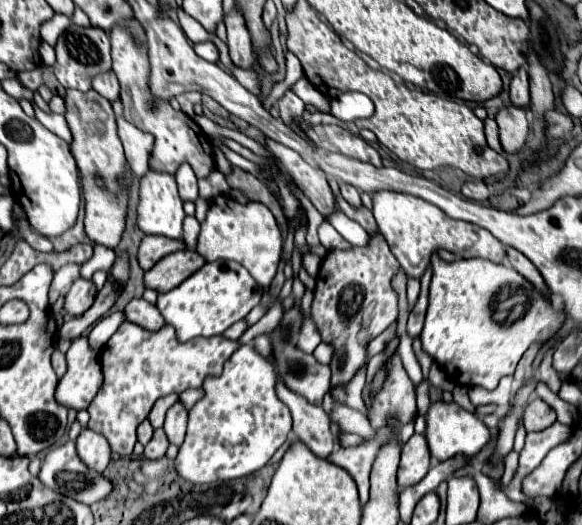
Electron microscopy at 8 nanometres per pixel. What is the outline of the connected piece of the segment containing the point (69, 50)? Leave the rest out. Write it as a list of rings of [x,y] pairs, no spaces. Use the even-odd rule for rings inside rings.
[[[70,23],[70,27],[58,37],[54,75],[66,89],[90,91],[92,79],[98,73],[108,71],[110,65],[112,65],[112,61],[110,61],[110,39],[108,39],[106,31],[96,29],[96,27],[78,27],[78,25]]]

